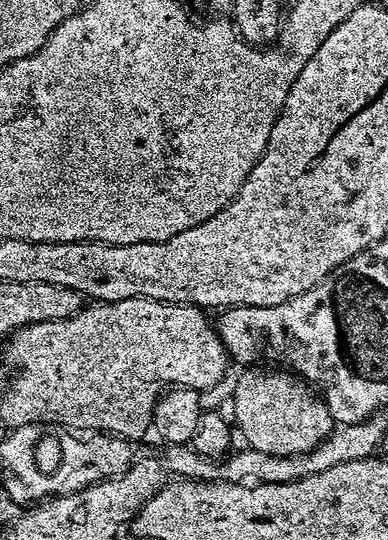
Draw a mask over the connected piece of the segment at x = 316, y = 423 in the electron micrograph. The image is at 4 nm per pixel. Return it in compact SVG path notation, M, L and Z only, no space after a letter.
M246 365L246 366L243 366L239 371L242 371L242 372L240 372L239 375L236 376L234 379L234 419L235 420L233 419L233 422L236 424L236 427L237 427L236 422L238 422L238 427L240 430L242 430L243 437L246 438L246 440L244 440L245 446L251 447L252 449L256 449L260 453L272 453L273 455L299 455L299 453L302 451L309 451L310 448L313 447L314 444L317 443L319 439L325 438L326 435L330 433L332 429L332 420L331 420L330 414L328 413L328 409L326 408L326 404L322 402L321 398L319 398L319 396L315 394L315 392L311 390L311 388L307 386L307 384L303 382L303 380L295 377L293 374L291 374L289 370L267 369L265 366L262 366L262 365Z

